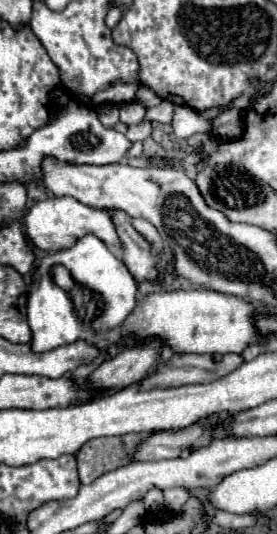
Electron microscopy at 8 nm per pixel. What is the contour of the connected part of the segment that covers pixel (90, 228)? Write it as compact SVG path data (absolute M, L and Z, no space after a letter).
M68 196L36 202L28 212L24 212L24 216L20 218L20 224L22 224L22 230L28 236L28 240L36 248L46 250L46 252L56 252L56 250L64 250L64 248L72 246L72 242L76 242L76 238L80 238L80 234L94 234L106 246L116 248L116 250L120 248L120 240L116 238L116 228L112 226L112 218L108 218L108 212L84 206Z

